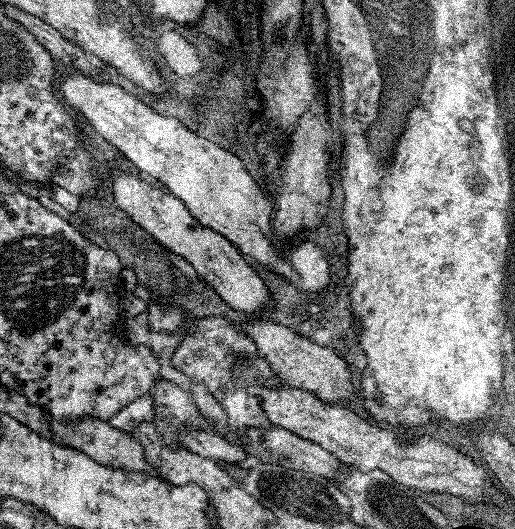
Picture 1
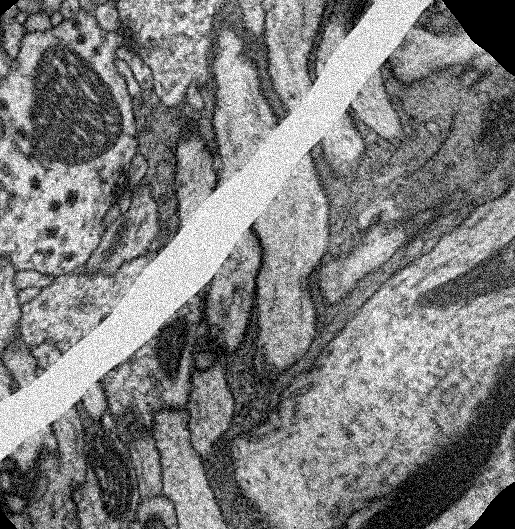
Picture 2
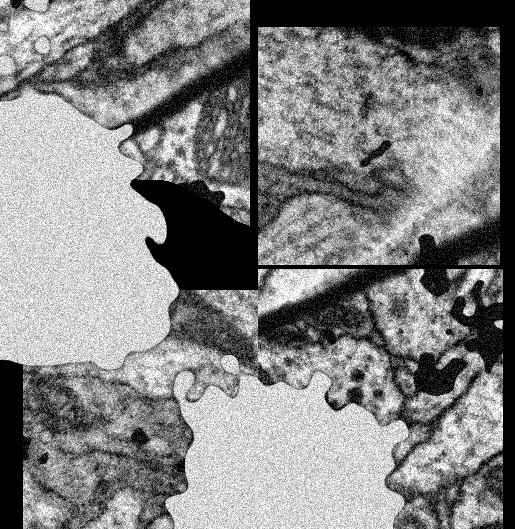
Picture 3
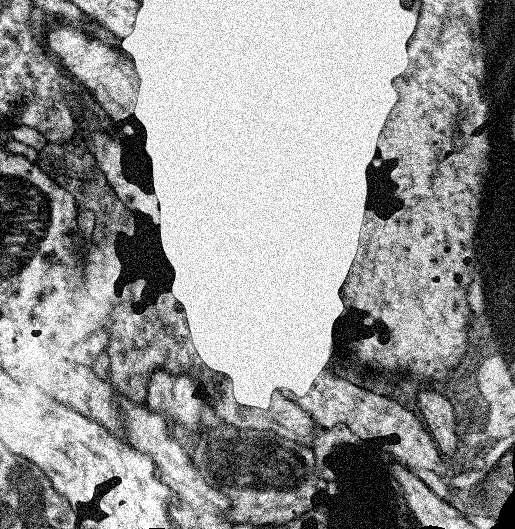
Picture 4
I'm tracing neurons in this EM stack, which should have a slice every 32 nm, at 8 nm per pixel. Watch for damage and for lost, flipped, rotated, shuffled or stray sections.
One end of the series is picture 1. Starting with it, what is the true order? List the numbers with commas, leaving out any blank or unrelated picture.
1, 4, 2, 3

